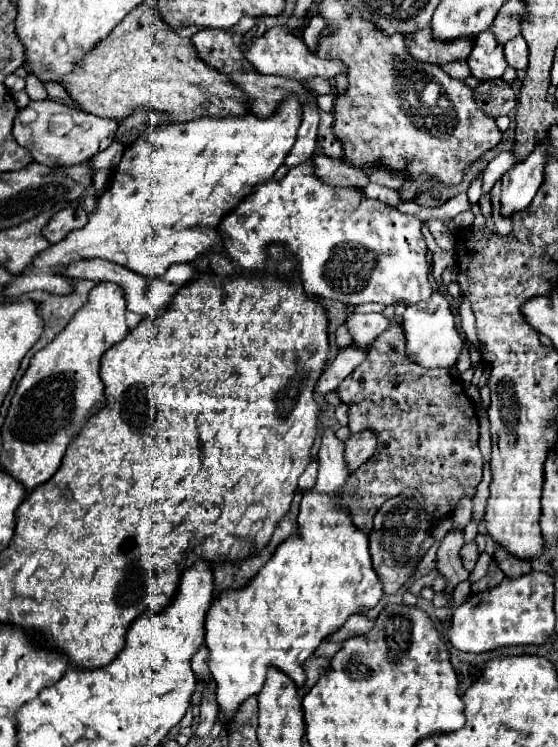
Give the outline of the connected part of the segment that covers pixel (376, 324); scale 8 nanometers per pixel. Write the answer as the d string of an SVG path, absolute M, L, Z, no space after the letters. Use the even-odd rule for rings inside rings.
M350 313L344 323L348 327L352 341L358 347L368 347L392 321L388 321L382 313L370 313L370 315Z

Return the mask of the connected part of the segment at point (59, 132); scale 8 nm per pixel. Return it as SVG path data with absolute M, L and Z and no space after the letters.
M46 99L46 101L32 101L30 109L36 111L36 119L28 125L22 125L18 119L14 119L12 135L14 139L24 145L36 163L46 165L46 167L72 167L78 163L84 163L86 159L94 157L96 153L104 151L110 147L114 141L118 123L100 119L96 115L84 113L80 109L70 109L64 103Z

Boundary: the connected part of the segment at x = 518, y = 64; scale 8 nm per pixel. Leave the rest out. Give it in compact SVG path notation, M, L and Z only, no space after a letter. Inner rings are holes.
M522 35L514 37L504 45L504 57L508 65L512 65L516 71L524 71L528 67L528 45Z

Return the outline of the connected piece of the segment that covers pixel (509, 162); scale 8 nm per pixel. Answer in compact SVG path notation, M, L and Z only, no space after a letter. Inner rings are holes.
M513 151L499 153L483 172L482 195L490 193L495 181L500 179L515 163Z

